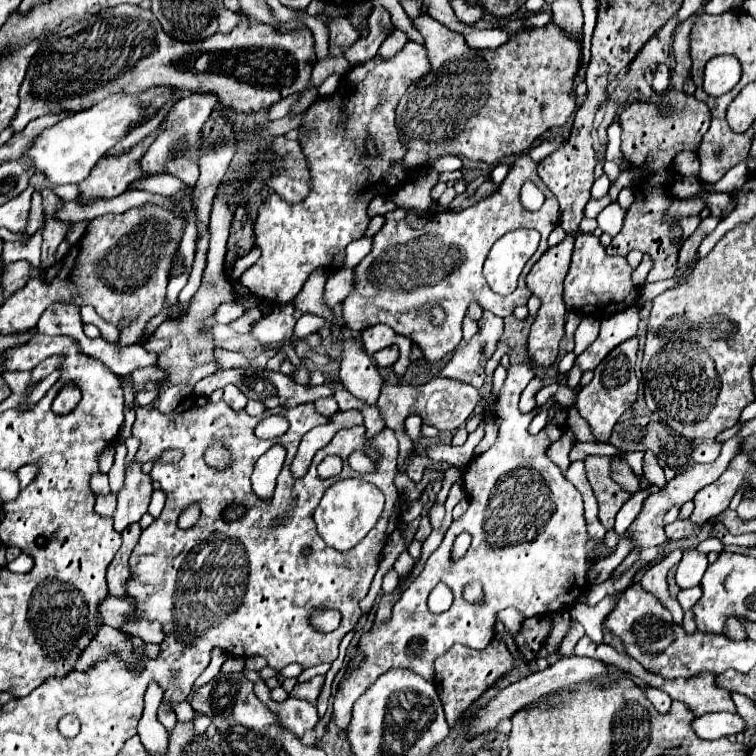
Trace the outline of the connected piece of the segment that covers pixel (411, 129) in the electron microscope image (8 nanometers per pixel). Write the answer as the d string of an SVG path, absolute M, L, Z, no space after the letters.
M427 13L413 19L413 27L425 39L431 71L417 83L409 85L397 105L399 141L405 147L403 169L431 167L441 155L463 155L467 159L497 163L509 155L519 155L551 127L565 125L575 111L573 83L581 63L581 41L565 33L555 23L543 27L527 27L525 19L513 19L501 29L509 33L509 41L497 49L473 49L465 37L447 29Z

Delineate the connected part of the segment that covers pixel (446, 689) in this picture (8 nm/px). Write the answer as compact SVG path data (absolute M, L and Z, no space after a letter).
M495 639L495 647L487 647L483 651L475 651L471 647L455 643L451 649L445 651L435 659L435 677L433 683L439 691L441 703L445 707L445 717L449 727L455 727L461 715L487 691L491 689L505 673L513 669L513 653L507 649L503 641Z

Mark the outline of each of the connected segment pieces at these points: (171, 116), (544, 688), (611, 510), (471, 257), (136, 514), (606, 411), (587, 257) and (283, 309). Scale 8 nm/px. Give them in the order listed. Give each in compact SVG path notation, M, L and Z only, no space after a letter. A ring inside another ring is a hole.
M215 94L189 95L185 99L181 99L179 103L175 103L175 107L171 107L171 111L167 113L167 119L163 123L163 131L161 135L151 143L151 147L147 149L141 167L147 173L159 173L159 171L167 171L175 177L179 177L185 185L195 185L197 177L199 177L199 131L203 127L203 123L207 121L207 117L211 115L213 107L218 102Z
M565 657L565 659L557 659L553 665L549 665L545 671L539 671L539 673L531 673L529 677L509 685L507 689L503 689L485 709L479 709L473 723L471 723L471 733L483 733L483 731L489 731L493 729L501 719L507 719L511 717L515 711L523 709L525 705L537 701L541 695L547 695L547 693L553 693L553 691L559 691L559 689L569 689L569 687L575 687L577 683L585 683L585 681L595 681L595 679L601 679L609 675L609 667L603 663L603 661L597 661L597 659L589 659L589 657Z
M589 455L585 457L585 469L587 469L587 479L593 487L593 493L599 503L599 521L603 527L613 525L613 517L621 509L625 501L629 501L631 493L625 491L621 485L617 485L611 477L611 461L621 459L623 455L613 455L613 457L601 457L601 455Z
M529 155L517 157L507 177L493 195L477 201L463 211L431 211L425 225L419 229L413 229L407 219L385 221L385 225L373 237L371 253L353 269L353 291L343 299L341 311L345 327L361 333L377 323L389 325L395 333L405 335L415 345L419 345L425 353L425 361L437 363L447 353L455 351L461 343L461 323L467 307L473 301L499 317L507 317L515 307L527 305L531 293L525 287L525 275L533 267L535 259L539 259L539 255L549 249L547 237L559 223L559 201L539 179L537 165L539 163ZM523 179L531 179L545 193L545 205L541 207L541 211L529 213L521 207L519 189L523 185ZM519 227L537 229L541 233L541 243L529 265L523 269L517 291L501 297L493 293L485 281L481 273L483 261L487 257L487 251L499 237ZM435 305L445 311L443 325L433 323L431 309Z
M131 463L125 475L125 485L117 495L115 529L123 531L127 525L137 523L145 513L151 499L151 477L141 471L139 463Z
M631 337L619 343L595 369L593 381L577 393L575 405L579 413L587 419L593 433L599 441L607 441L611 435L611 427L617 419L635 403L637 397L637 375L635 375L635 355L637 355L637 337Z
M579 233L575 239L573 261L563 283L563 299L567 311L579 311L581 315L605 319L607 315L625 311L627 307L635 305L639 299L639 287L631 279L633 271L635 269L627 263L625 257L607 255L599 237L593 233Z
M275 305L273 313L263 317L259 323L253 323L249 335L255 337L263 345L271 343L285 343L293 339L293 327L295 327L295 317L293 317L293 305Z

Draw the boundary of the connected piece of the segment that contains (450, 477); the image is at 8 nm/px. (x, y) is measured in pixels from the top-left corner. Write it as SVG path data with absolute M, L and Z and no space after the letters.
M452 468L444 472L444 478L442 480L442 489L441 491L439 491L439 495L437 495L437 501L435 501L435 503L445 503L445 499L447 499L451 486L460 477L461 477L461 474L455 468Z

